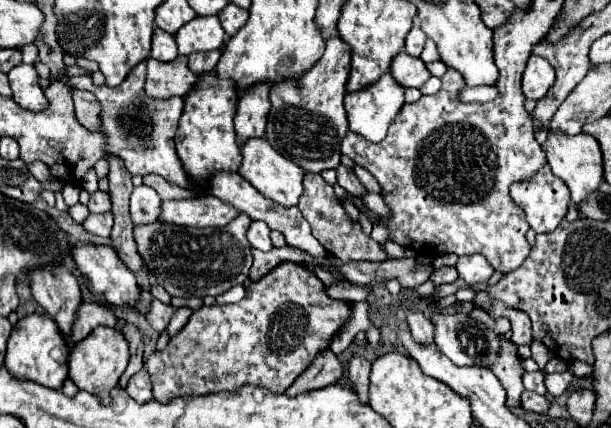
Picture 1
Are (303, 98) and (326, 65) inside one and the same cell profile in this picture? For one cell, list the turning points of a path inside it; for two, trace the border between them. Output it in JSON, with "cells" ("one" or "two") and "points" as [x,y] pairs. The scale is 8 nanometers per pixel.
{"cells":"one","points":[[311,82]]}

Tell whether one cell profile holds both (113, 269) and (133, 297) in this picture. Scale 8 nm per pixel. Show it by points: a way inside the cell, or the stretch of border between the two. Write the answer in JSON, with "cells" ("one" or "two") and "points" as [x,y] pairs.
{"cells":"one","points":[[127,283]]}

